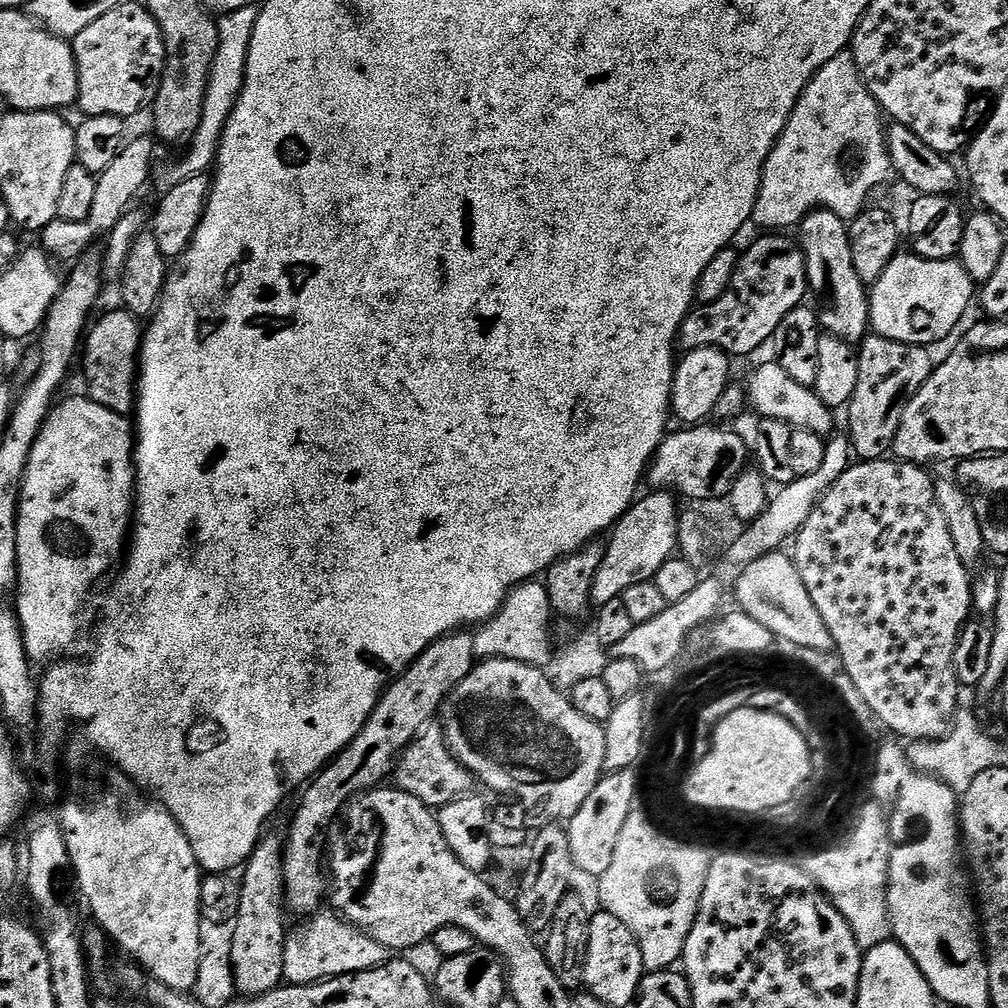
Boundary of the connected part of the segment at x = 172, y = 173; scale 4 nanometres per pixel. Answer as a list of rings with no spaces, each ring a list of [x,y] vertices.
[[[243,8],[242,10],[223,13],[217,19],[216,29],[219,34],[219,44],[208,75],[206,98],[203,99],[202,106],[202,120],[200,120],[198,130],[195,131],[189,143],[188,147],[191,150],[188,158],[176,163],[173,168],[162,171],[158,178],[155,177],[154,184],[156,182],[159,193],[169,192],[178,182],[185,181],[188,177],[203,175],[213,167],[217,150],[220,147],[221,134],[228,124],[229,116],[244,85],[250,38],[253,36],[257,15],[256,8]]]

